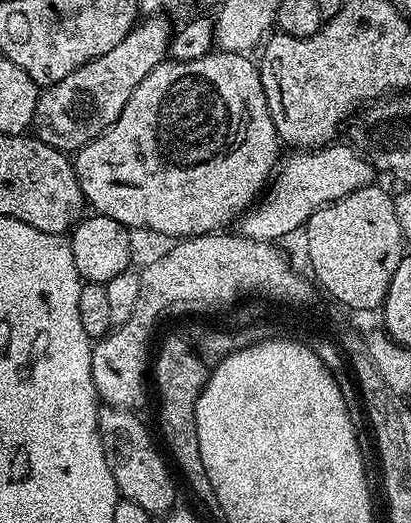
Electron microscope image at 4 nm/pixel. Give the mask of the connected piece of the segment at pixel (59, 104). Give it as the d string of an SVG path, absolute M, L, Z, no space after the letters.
M147 17L103 57L67 73L63 81L44 88L37 96L32 134L47 145L66 153L76 153L95 137L99 137L123 113L123 105L131 101L131 93L169 55L171 27L165 17Z

